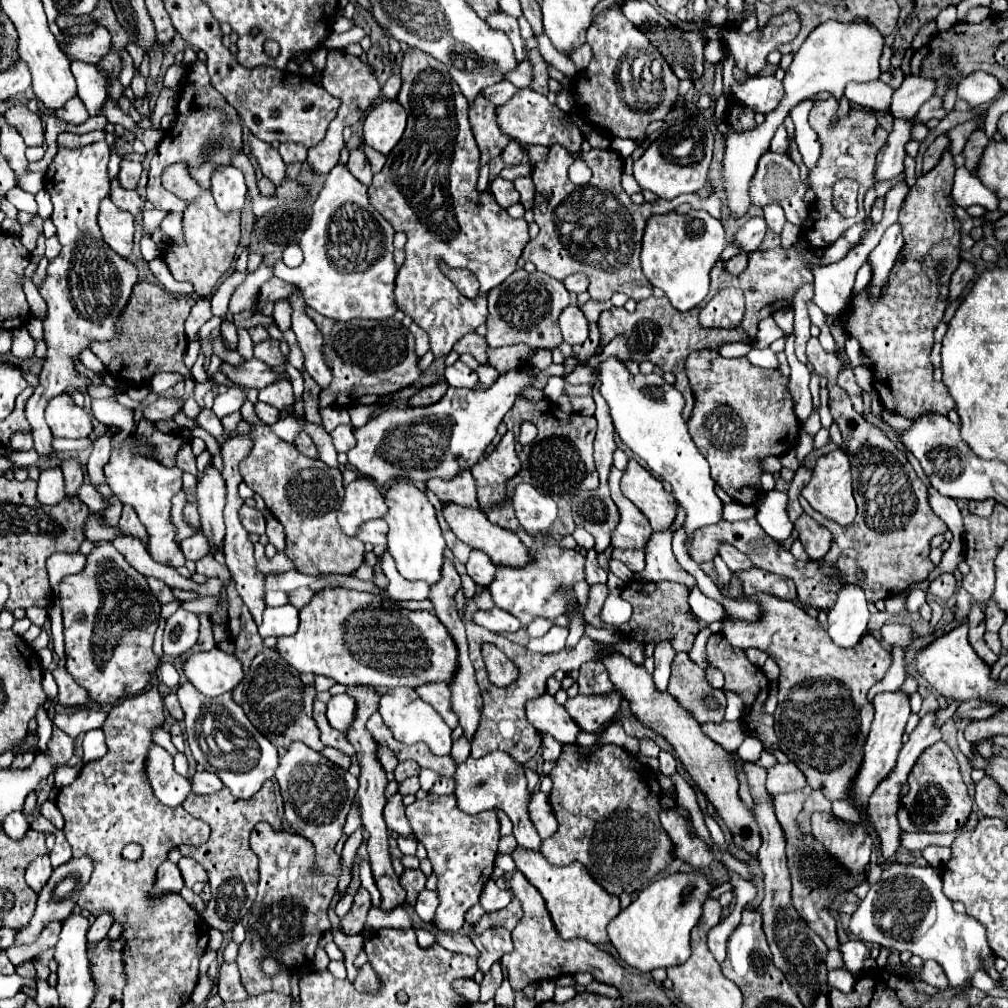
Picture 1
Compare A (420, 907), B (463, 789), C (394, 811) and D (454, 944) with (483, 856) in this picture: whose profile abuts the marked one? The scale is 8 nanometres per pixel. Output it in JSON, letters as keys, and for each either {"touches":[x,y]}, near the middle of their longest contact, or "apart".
{"A":{"touches":[436,907]},"B":{"touches":[467,812]},"C":{"touches":[409,823]},"D":{"touches":[442,931]}}

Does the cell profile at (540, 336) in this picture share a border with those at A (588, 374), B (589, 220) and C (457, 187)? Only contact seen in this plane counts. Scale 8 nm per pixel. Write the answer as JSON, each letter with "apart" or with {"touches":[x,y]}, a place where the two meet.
{"A":"apart","B":{"touches":[546,274]},"C":{"touches":[493,288]}}

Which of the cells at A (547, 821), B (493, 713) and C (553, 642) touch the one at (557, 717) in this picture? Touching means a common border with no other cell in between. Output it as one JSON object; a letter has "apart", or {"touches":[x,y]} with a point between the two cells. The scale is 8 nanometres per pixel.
{"A":"apart","B":{"touches":[526,715]},"C":"apart"}

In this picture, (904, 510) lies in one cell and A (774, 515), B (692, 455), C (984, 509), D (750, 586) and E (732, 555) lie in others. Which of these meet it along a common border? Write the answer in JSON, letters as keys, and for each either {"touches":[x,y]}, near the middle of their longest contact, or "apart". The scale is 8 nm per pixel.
{"A":{"touches":[765,532]},"B":{"touches":[704,526]},"C":"apart","D":{"touches":[782,576]},"E":{"touches":[739,551]}}

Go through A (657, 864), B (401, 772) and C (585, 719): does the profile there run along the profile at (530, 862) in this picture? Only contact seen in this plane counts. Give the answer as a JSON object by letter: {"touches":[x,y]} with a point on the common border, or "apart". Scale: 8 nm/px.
{"A":{"touches":[583,867]},"B":"apart","C":"apart"}

